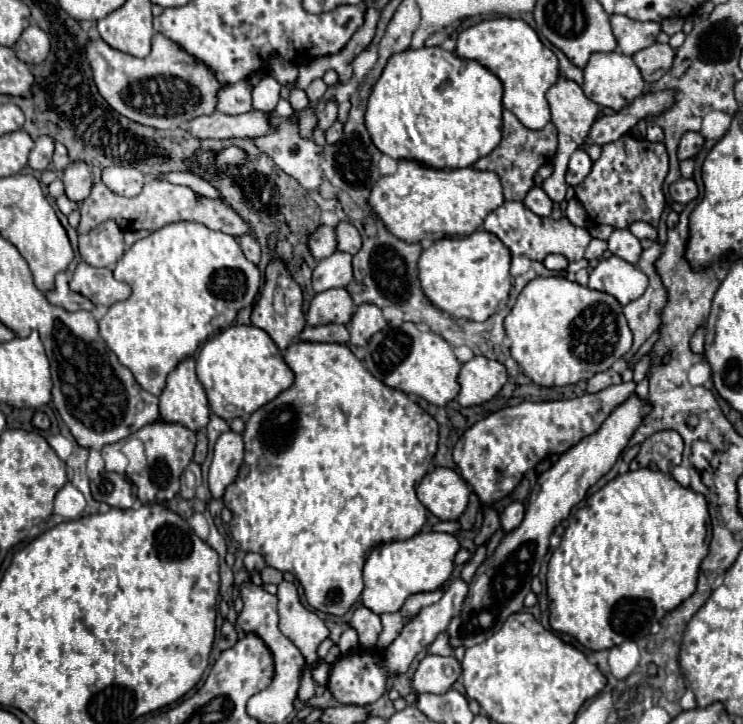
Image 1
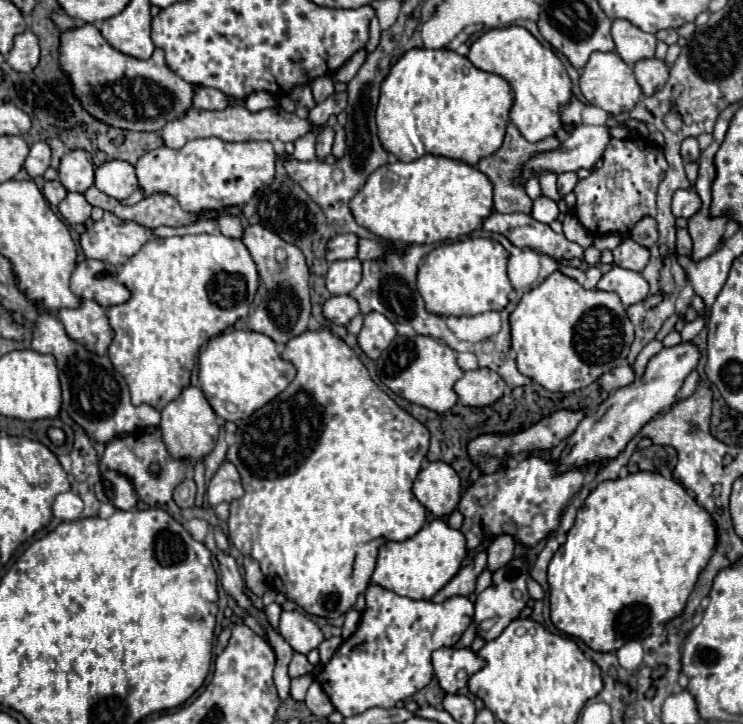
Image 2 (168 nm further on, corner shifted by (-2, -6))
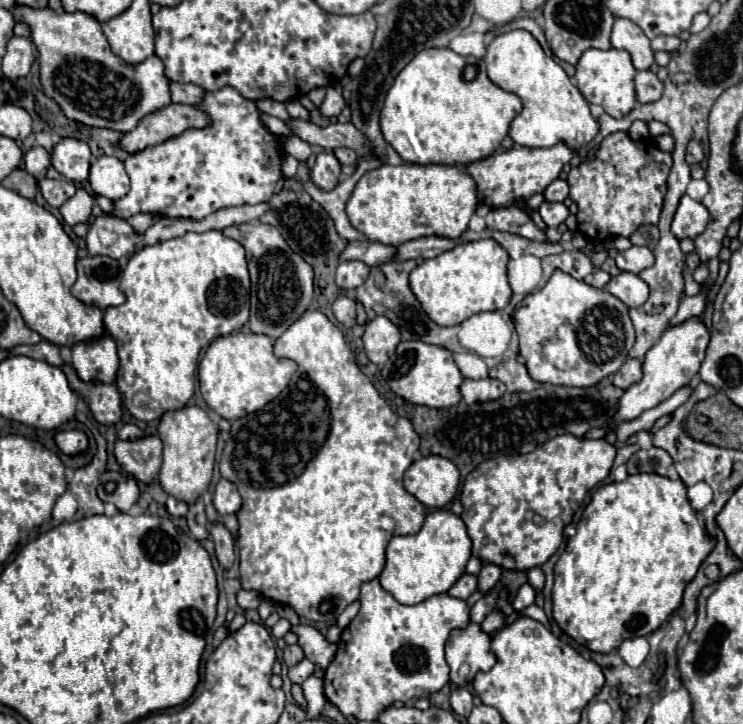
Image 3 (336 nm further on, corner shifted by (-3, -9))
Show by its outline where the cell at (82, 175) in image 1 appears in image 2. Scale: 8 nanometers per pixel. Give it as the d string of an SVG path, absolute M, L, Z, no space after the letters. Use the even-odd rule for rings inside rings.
M70 151L62 157L58 179L68 191L84 193L94 183L94 163L88 151Z

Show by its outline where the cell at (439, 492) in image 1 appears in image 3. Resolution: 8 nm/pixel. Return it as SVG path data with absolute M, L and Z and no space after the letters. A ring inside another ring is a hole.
M425 456L409 466L403 484L405 490L427 508L443 508L457 494L459 470L447 458Z

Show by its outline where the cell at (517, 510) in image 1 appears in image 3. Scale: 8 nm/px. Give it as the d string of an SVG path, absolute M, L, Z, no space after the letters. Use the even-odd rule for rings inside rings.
M491 562L483 564L483 568L481 568L481 572L479 572L479 590L481 590L481 592L491 590L491 588L499 582L501 574L503 574L503 568L501 568L501 566L491 564Z

